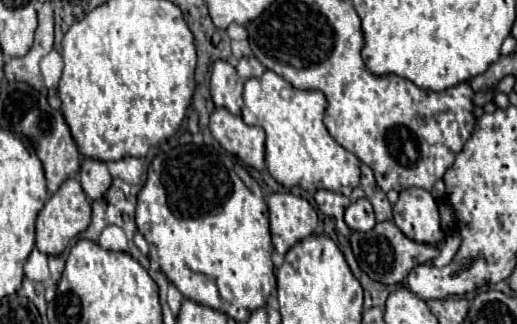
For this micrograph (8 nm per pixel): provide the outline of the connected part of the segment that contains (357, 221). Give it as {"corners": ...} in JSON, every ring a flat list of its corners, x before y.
{"corners":[[365,197,351,203,347,207,347,211,345,211,345,223,353,231,369,231,369,229,373,229,375,213,373,213,371,203]]}

